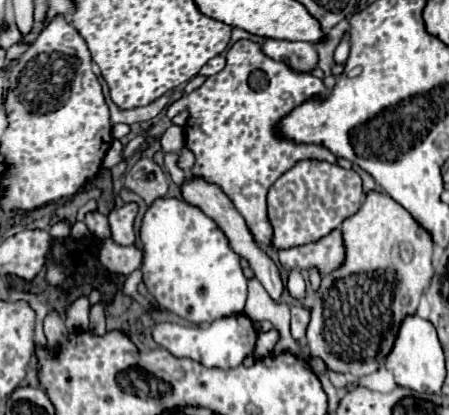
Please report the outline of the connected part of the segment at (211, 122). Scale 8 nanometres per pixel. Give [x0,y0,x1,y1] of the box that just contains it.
[168,40,338,246]

